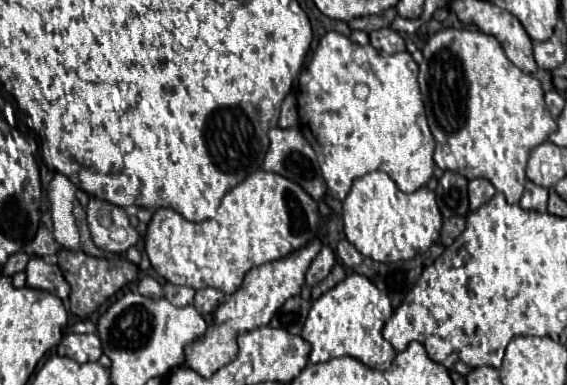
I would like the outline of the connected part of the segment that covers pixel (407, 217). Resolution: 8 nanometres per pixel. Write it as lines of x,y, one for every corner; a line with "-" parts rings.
373,171
353,183
343,201
343,223
349,243
353,243
359,253
373,261
391,263
425,253
433,243
437,243
441,213
435,193
429,187
421,187
415,193
403,193
387,173

